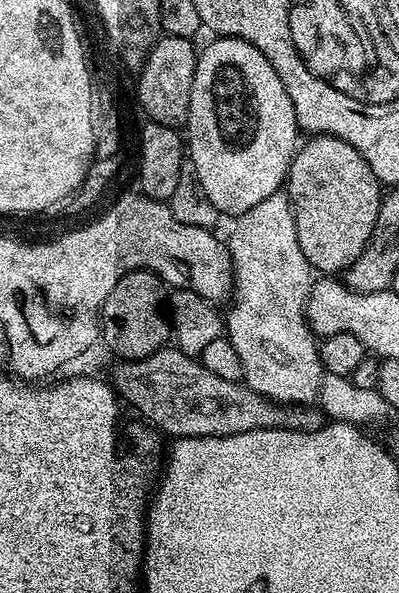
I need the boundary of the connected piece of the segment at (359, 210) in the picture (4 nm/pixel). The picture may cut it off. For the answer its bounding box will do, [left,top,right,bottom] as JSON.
[286,135,382,274]

